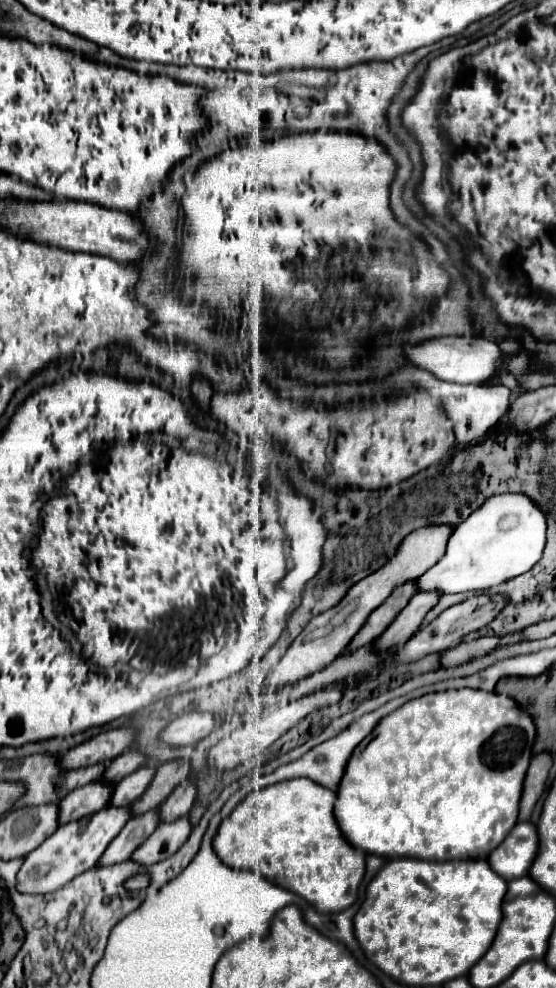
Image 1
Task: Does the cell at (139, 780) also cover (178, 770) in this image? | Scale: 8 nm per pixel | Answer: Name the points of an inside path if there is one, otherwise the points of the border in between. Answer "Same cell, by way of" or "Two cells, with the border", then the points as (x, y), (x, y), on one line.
Two cells, with the border (130, 805), (146, 792), (156, 774), (156, 768)

